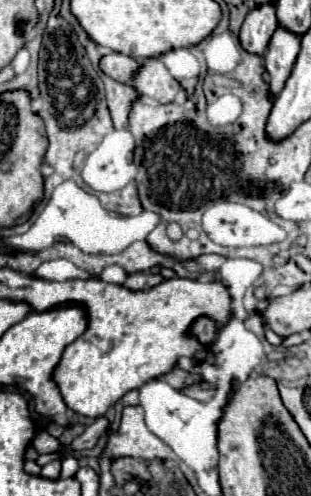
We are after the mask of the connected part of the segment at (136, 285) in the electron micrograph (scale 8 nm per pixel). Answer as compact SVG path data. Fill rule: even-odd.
M134 273L134 277L126 277L124 287L130 291L146 291L156 287L162 281L160 275L148 275L148 273Z

